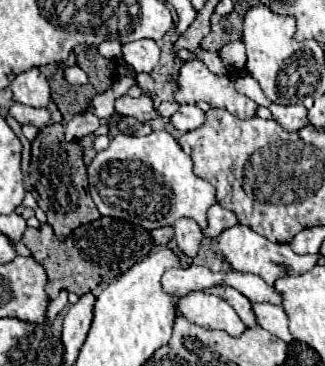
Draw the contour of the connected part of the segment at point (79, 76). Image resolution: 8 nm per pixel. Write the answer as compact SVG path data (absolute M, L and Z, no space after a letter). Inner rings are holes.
M74 66L74 68L64 68L64 76L66 76L66 80L68 80L70 84L86 84L86 82L88 82L86 72L84 72L82 68L78 68L78 66Z

